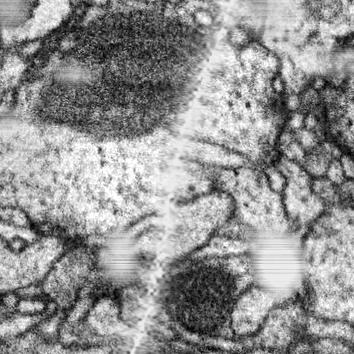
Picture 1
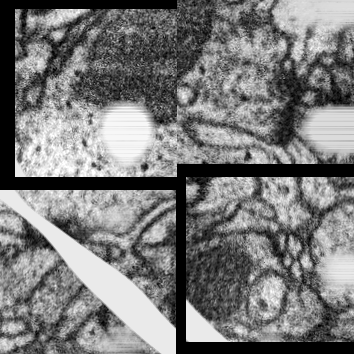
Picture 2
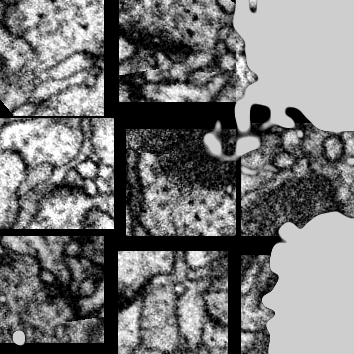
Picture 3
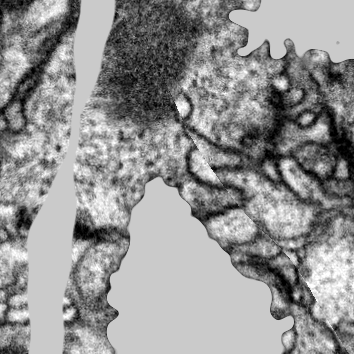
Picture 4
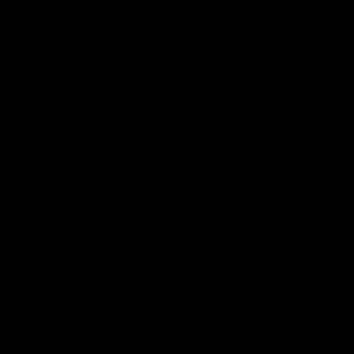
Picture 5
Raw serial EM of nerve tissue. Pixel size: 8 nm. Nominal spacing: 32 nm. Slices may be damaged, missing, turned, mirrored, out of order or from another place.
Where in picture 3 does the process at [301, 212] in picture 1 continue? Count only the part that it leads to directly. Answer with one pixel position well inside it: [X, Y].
[184, 96]

